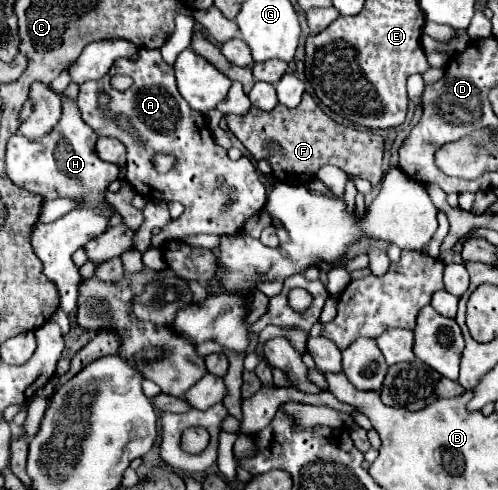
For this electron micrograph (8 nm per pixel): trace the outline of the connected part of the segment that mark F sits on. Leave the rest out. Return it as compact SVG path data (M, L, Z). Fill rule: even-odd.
M310 94L302 96L298 108L288 110L278 104L272 112L264 112L260 108L250 108L244 116L226 116L226 124L230 132L246 146L246 150L254 156L254 160L268 160L272 168L272 176L284 184L308 184L316 172L326 166L334 164L348 174L358 174L360 178L368 180L374 188L380 184L384 170L382 170L382 152L384 140L374 134L366 132L364 128L356 126L342 126L334 122L322 108L314 102ZM268 140L274 140L282 146L280 152L270 152L264 148Z

